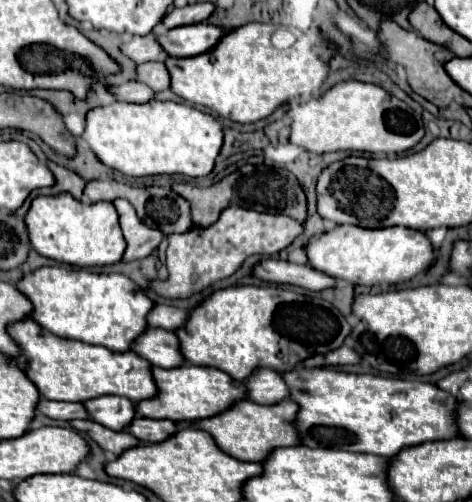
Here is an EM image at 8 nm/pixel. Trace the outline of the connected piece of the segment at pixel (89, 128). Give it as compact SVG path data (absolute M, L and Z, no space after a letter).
M148 100L144 104L112 102L110 106L92 108L86 114L86 128L80 136L96 154L96 158L126 176L154 176L154 174L186 174L186 176L206 176L214 168L214 160L222 146L222 126L208 114L176 102Z

